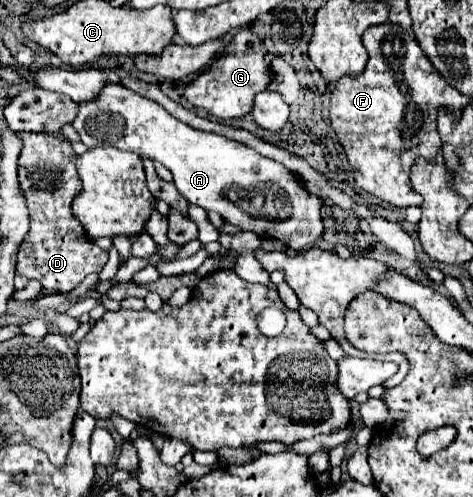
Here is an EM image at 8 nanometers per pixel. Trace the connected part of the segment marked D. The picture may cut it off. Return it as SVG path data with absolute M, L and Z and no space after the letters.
M17 133L23 141L17 175L19 189L27 201L31 229L17 253L17 273L27 279L41 281L49 293L69 293L89 273L99 273L107 261L107 253L87 241L83 225L73 217L71 203L81 193L81 179L71 163L77 153L71 143L59 135Z

